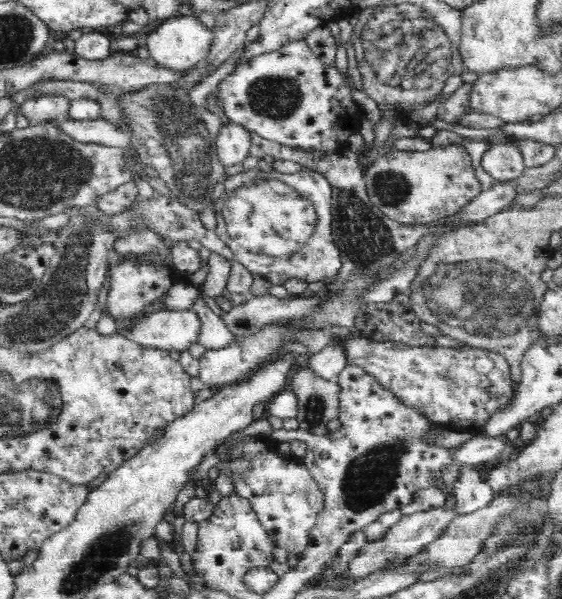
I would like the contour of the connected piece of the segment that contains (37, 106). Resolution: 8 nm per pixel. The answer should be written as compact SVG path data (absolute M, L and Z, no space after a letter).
M44 94L28 99L20 105L19 112L24 115L30 126L57 121L68 116L71 100L67 95Z

